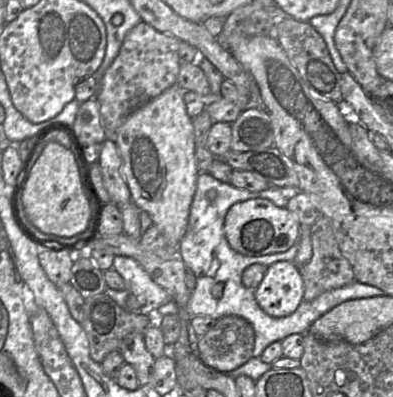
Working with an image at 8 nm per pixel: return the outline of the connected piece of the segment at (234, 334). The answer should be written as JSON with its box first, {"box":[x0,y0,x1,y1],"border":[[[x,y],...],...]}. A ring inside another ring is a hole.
{"box":[198,315,255,373],"border":[[[228,315],[216,320],[215,325],[198,340],[198,356],[207,367],[220,373],[239,368],[253,356],[255,332],[252,324],[242,317]]]}

